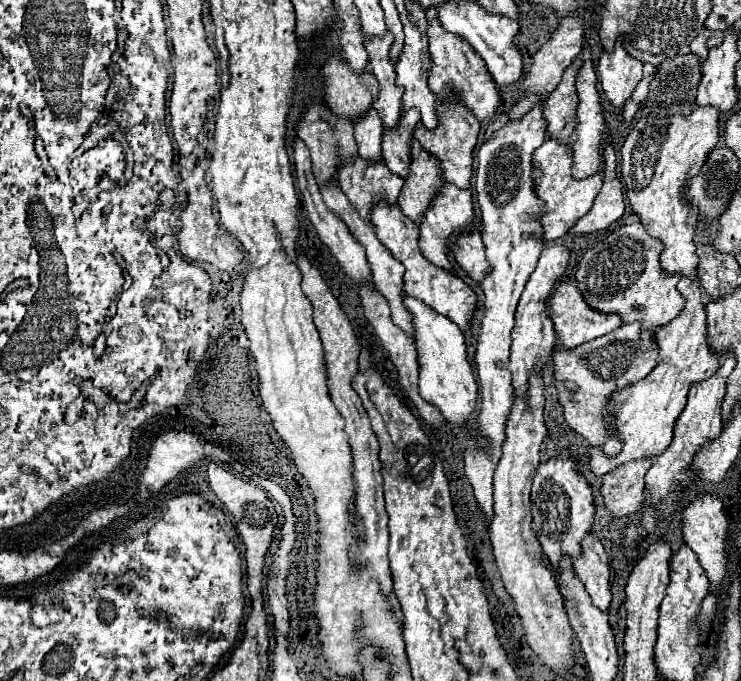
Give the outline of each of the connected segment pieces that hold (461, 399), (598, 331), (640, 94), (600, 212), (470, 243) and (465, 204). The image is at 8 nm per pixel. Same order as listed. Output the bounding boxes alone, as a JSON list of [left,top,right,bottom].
[[404,295,478,427],[548,285,622,349],[631,73,654,102],[570,143,626,233],[454,231,488,281],[420,183,474,271]]

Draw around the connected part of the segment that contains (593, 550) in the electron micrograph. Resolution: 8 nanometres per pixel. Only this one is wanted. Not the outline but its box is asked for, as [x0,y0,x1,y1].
[572,535,612,613]

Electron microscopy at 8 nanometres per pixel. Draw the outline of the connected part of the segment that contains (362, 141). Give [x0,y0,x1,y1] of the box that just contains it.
[354,109,384,163]

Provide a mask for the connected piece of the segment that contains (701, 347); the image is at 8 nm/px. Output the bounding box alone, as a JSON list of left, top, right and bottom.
[590,277,720,475]

